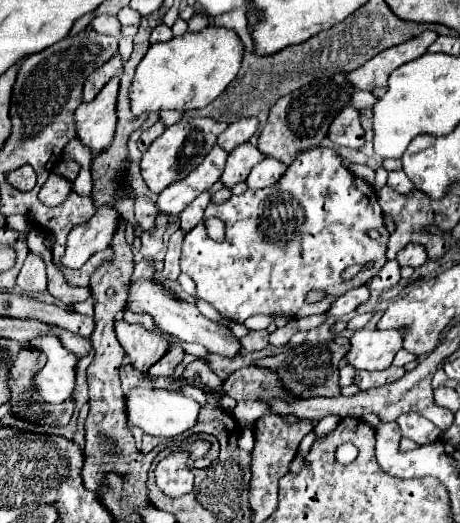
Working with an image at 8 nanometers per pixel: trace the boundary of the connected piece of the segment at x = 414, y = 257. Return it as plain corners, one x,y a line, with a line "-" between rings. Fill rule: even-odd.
409,243
397,253
397,263
399,267
421,267
427,259
427,251
423,245

